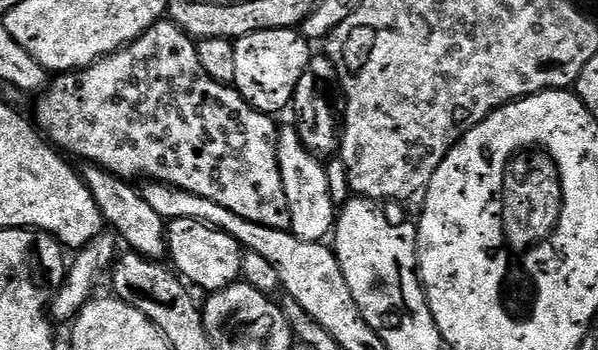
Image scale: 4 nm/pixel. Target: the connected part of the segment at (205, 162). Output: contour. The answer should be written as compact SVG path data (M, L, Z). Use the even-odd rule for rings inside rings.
M159 21L154 23L150 28L145 31L144 34L139 37L139 39L135 39L133 43L127 43L125 47L120 51L114 51L110 55L106 56L104 59L99 59L97 63L91 65L91 67L84 67L81 71L68 71L62 74L59 74L57 77L51 78L49 80L49 86L46 87L44 91L41 92L37 96L38 104L34 107L34 115L32 114L33 122L36 124L39 132L59 152L65 153L67 156L70 155L79 155L82 158L82 161L86 163L95 163L98 167L103 167L106 171L111 171L113 175L118 175L122 179L127 181L139 181L138 179L142 179L147 175L145 179L156 182L163 183L169 187L175 187L182 191L187 191L190 194L195 194L196 197L207 198L208 201L215 202L216 205L223 206L224 209L231 210L237 217L246 218L250 222L259 223L262 226L270 226L274 230L284 230L290 231L290 210L288 209L288 197L284 197L284 181L280 177L280 165L278 164L278 133L280 130L279 124L274 124L275 120L271 118L271 116L266 115L263 111L258 111L254 108L253 105L250 104L237 89L235 89L229 83L221 83L220 81L216 81L212 77L208 77L208 73L204 73L204 65L200 65L200 57L198 56L198 49L195 43L195 40L191 38L191 36L187 35L185 31L182 30L181 27L178 26L177 23L173 21Z

